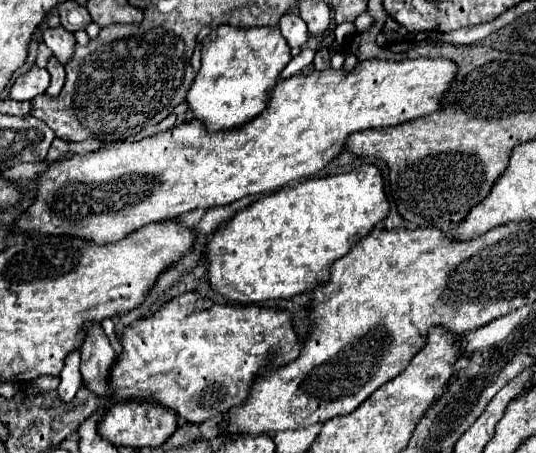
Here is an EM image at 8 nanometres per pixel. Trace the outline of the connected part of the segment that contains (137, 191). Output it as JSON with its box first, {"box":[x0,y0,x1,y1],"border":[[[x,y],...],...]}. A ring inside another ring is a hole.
{"box":[17,57,457,243],"border":[[[419,57],[403,61],[367,59],[359,61],[349,73],[345,73],[345,69],[329,67],[325,71],[313,71],[309,75],[299,73],[281,79],[271,93],[269,107],[251,123],[239,127],[239,131],[217,131],[215,135],[207,135],[203,123],[189,121],[143,141],[111,143],[85,157],[75,155],[51,163],[39,177],[37,201],[25,215],[21,215],[17,227],[29,233],[79,235],[93,243],[113,243],[149,223],[175,219],[177,215],[199,207],[219,207],[247,195],[281,189],[291,181],[319,173],[325,165],[335,161],[351,133],[371,127],[393,127],[439,111],[455,75],[457,65],[453,61]]]}

